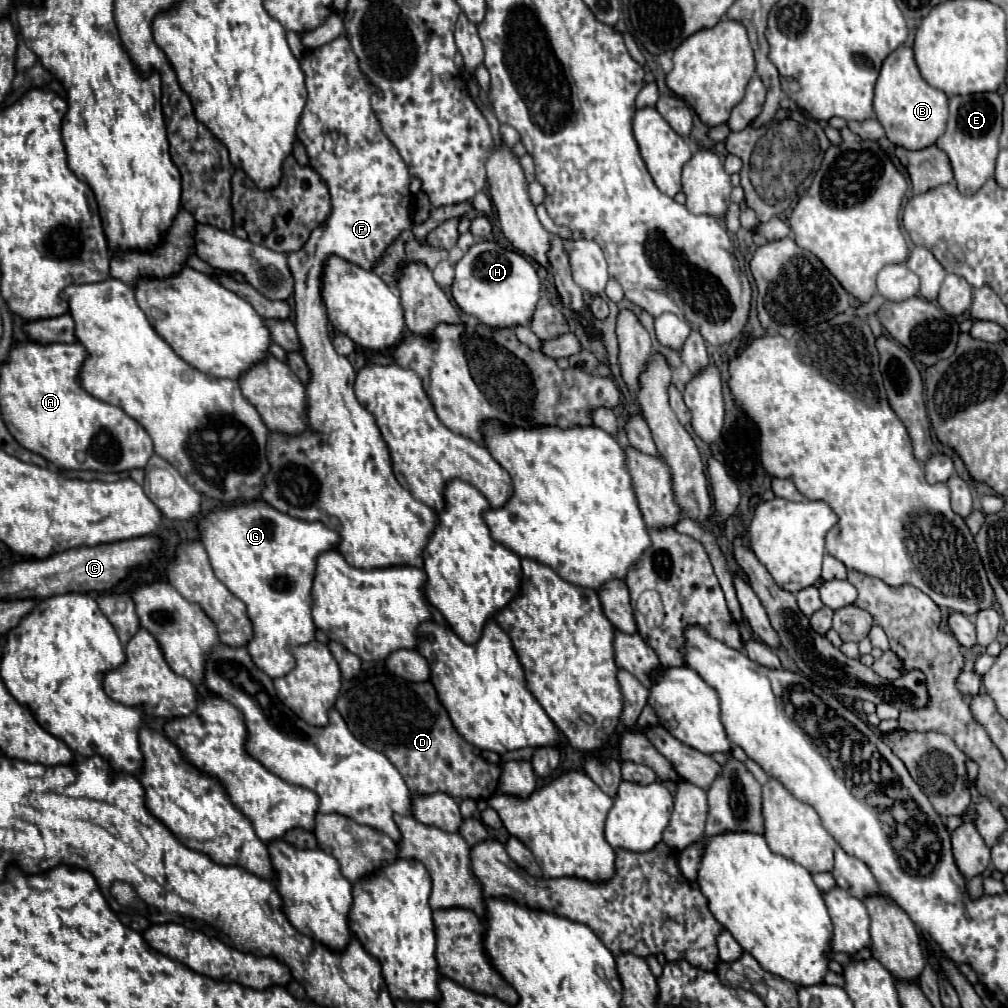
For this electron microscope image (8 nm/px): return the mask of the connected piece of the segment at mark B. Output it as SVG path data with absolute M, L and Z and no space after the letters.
M899 46L885 58L875 84L873 108L877 120L885 128L887 138L903 148L927 148L927 144L935 144L937 138L945 132L949 118L947 94L929 86L921 78L921 72L913 60L913 48L907 46Z

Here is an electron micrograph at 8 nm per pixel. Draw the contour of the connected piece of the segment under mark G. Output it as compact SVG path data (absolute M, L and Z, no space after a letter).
M255 500L221 508L201 520L201 542L209 554L215 576L245 602L255 636L247 644L259 670L271 678L295 668L293 650L315 640L311 618L311 586L319 554L335 550L341 536L321 522L305 522Z

